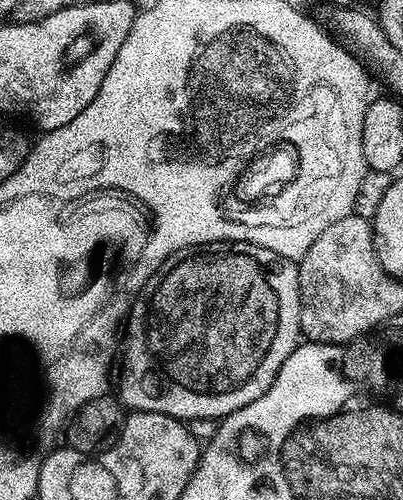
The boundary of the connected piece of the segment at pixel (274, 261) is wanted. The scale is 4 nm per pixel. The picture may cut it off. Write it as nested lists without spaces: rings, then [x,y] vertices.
[[[234,242],[229,245],[230,252],[214,252],[218,250],[211,250],[209,247],[202,246],[196,248],[185,248],[179,252],[173,253],[167,260],[162,263],[158,269],[152,274],[152,278],[148,278],[146,285],[142,287],[141,292],[134,297],[134,302],[130,306],[128,319],[124,324],[124,336],[126,332],[126,349],[121,349],[120,360],[122,356],[122,373],[118,376],[118,392],[116,396],[119,401],[127,409],[136,412],[155,412],[156,414],[168,414],[172,418],[183,422],[191,422],[190,420],[214,420],[213,422],[221,421],[222,417],[230,416],[236,410],[240,410],[244,406],[248,406],[248,402],[256,402],[256,398],[260,398],[272,386],[272,382],[276,378],[276,374],[280,370],[280,366],[284,366],[284,362],[293,354],[295,348],[300,343],[300,294],[298,293],[298,266],[297,263],[288,258],[284,258],[280,254],[276,254],[272,250],[268,250],[264,246],[256,246],[255,244],[243,244],[241,242]]]

